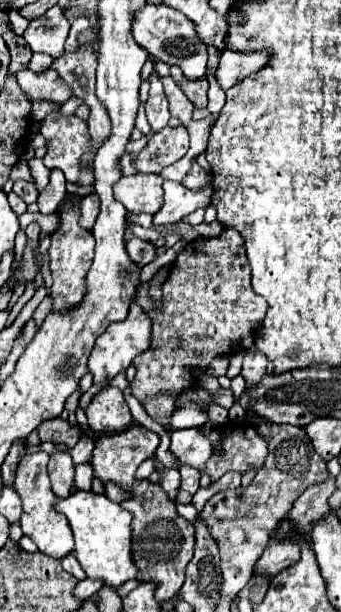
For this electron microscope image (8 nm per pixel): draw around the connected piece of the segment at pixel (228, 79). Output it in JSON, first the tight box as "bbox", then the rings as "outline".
{"bbox":[216,50,268,90],"outline":[[[224,50],[220,56],[220,66],[216,70],[216,80],[222,90],[230,90],[240,80],[250,76],[252,72],[264,68],[268,62],[268,52],[230,52]]]}

